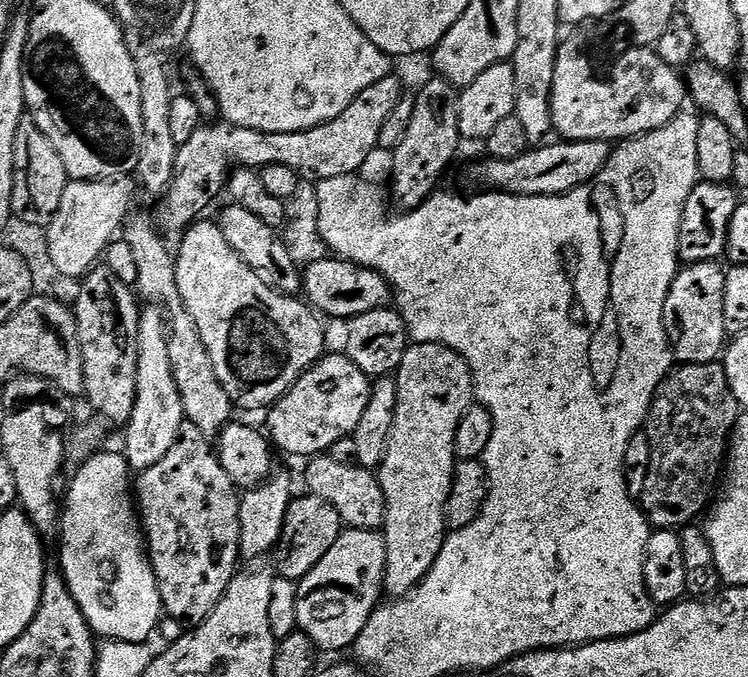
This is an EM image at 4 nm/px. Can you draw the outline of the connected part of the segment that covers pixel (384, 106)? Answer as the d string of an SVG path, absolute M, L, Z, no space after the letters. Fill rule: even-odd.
M393 74L382 78L382 82L374 82L374 86L362 90L362 94L358 98L354 98L354 102L350 102L350 106L346 106L346 110L342 114L333 116L330 122L319 124L305 132L278 134L277 132L250 130L227 122L212 124L209 128L207 126L199 127L188 142L176 149L176 177L173 178L168 191L162 197L164 205L160 208L160 216L158 215L158 227L161 233L183 234L187 232L197 220L207 213L204 211L219 198L220 192L222 196L228 178L237 166L253 170L259 170L266 166L290 166L305 181L312 180L311 182L340 182L346 176L357 175L361 171L359 168L371 158L372 151L377 151L380 148L382 126L386 126L390 114L394 114L394 106L398 106L398 102L406 94L406 88L398 76Z

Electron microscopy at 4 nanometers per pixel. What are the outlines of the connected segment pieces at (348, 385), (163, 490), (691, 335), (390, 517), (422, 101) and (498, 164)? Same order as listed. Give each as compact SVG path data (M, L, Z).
M321 356L320 361L303 372L277 404L267 409L266 432L271 443L288 456L311 458L331 453L338 441L350 438L358 430L358 422L362 422L362 414L370 402L372 385L370 377L358 370L347 356Z
M187 422L184 423L180 427L179 438L174 442L174 446L170 446L170 454L166 454L166 458L162 458L162 462L158 462L158 466L150 466L150 470L139 473L135 477L134 500L138 505L138 516L142 521L142 531L146 537L146 551L152 561L152 568L156 571L156 580L160 583L160 597L164 602L165 613L169 617L183 622L190 622L190 620L192 620L191 622L203 622L218 606L218 602L226 594L230 582L238 575L236 563L241 563L242 560L240 555L240 496L236 485L226 474L226 470L222 470L220 457L213 441L206 434L202 434L202 430L198 430L198 426Z
M720 260L684 264L677 271L674 282L670 286L670 294L666 294L664 307L664 325L668 335L668 346L672 355L681 365L710 364L721 359L729 339L726 334L725 303L726 303L726 268Z
M412 344L406 350L406 354L400 363L400 369L394 373L396 389L398 390L398 406L394 414L394 426L392 433L388 439L388 449L386 450L386 458L380 463L378 475L380 477L380 485L382 486L382 494L386 498L386 518L384 519L384 527L382 535L386 542L386 574L384 575L384 591L389 597L403 598L409 592L419 587L420 583L430 574L430 570L434 566L440 551L444 546L448 527L448 499L450 498L450 486L454 478L454 470L458 463L456 458L456 431L462 422L462 418L466 414L466 410L471 408L474 403L474 393L472 390L472 371L470 366L461 356L454 350L450 350L444 344Z
M439 78L431 79L421 86L420 92L415 93L414 118L410 118L410 126L406 129L402 142L391 153L390 196L395 207L404 212L413 212L415 208L420 208L441 187L440 179L451 166L460 144L462 145L458 126L461 89Z
M609 141L602 142L556 142L533 147L526 154L513 160L484 161L473 170L472 176L488 190L509 192L515 196L566 196L578 186L589 184L608 164Z

